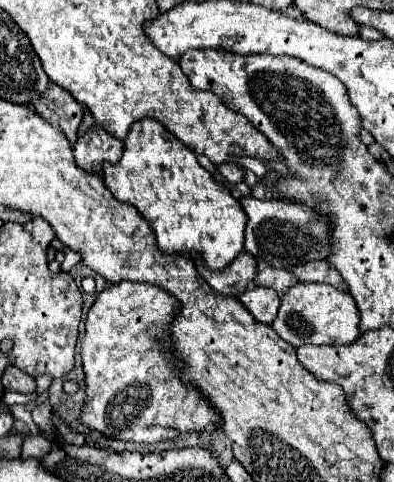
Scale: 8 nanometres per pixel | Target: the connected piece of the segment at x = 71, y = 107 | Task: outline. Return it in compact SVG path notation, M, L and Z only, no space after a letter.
M50 83L50 93L46 93L46 97L42 97L42 101L34 101L34 109L36 113L62 129L62 133L66 135L66 139L76 145L78 141L78 127L82 123L82 105L78 101L74 101L74 97L70 97L70 93L66 93L62 87Z

